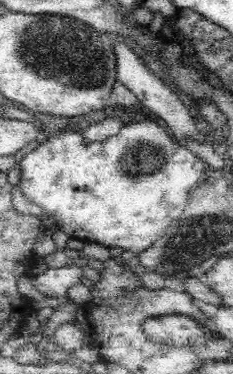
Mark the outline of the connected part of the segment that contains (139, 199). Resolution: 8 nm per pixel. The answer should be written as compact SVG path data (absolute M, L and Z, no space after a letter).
M129 120L105 141L85 141L82 133L60 131L25 155L21 161L19 186L31 203L43 209L45 216L55 220L69 239L121 247L135 254L153 245L169 225L185 210L189 191L196 188L206 172L206 165L185 146L174 142L161 126L149 120Z

